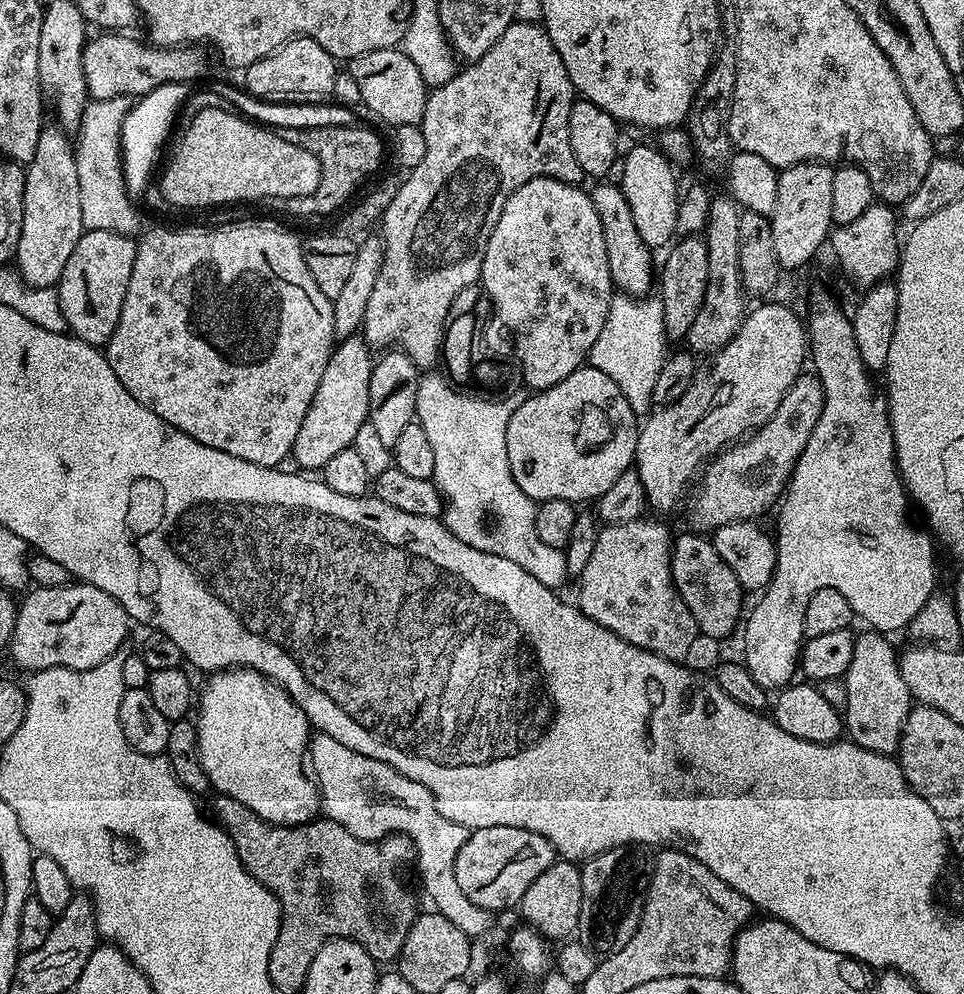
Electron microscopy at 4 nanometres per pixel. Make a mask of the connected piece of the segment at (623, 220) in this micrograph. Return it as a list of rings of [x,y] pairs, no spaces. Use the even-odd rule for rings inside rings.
[[[596,182],[590,188],[594,202],[594,211],[598,213],[598,222],[602,222],[602,238],[606,238],[606,258],[610,262],[612,283],[625,296],[644,298],[654,288],[654,268],[652,272],[653,249],[642,242],[638,229],[634,227],[634,217],[630,215],[630,205],[626,202],[626,194],[619,184]]]

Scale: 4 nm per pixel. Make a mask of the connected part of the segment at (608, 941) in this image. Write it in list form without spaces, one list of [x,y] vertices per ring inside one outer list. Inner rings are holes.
[[[624,844],[583,861],[580,868],[582,902],[578,939],[597,957],[603,958],[622,950],[622,946],[634,938],[634,930],[638,930],[644,895],[648,893],[648,884],[652,880],[654,860],[651,855],[648,857],[648,852],[647,847]]]

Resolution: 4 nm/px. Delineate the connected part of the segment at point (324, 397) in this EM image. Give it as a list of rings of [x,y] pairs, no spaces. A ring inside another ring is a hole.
[[[359,335],[349,340],[341,340],[333,347],[330,362],[326,362],[326,370],[322,370],[322,382],[310,402],[310,410],[306,410],[306,418],[302,418],[302,426],[298,429],[298,438],[294,438],[291,459],[297,460],[304,468],[322,470],[334,454],[352,446],[358,430],[368,423],[368,407],[370,406],[370,374],[374,363],[373,349]]]

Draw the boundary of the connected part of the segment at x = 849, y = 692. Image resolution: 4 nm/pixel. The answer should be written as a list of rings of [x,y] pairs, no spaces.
[[[864,630],[854,642],[854,658],[842,677],[846,686],[846,710],[842,714],[846,736],[851,743],[874,754],[892,756],[900,747],[902,726],[914,707],[906,678],[902,678],[898,648],[885,633]]]

